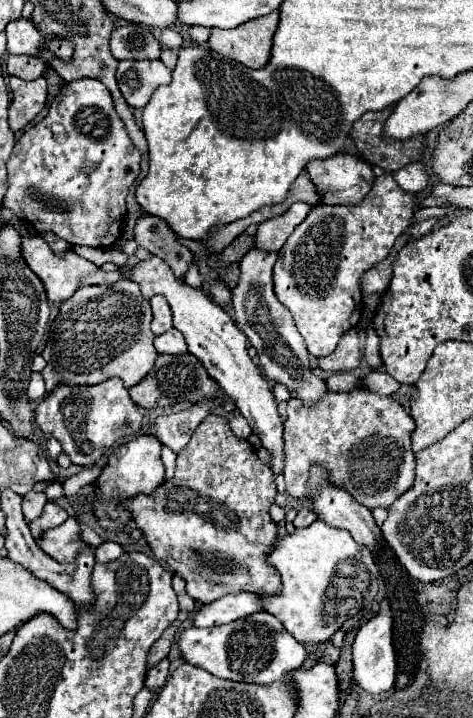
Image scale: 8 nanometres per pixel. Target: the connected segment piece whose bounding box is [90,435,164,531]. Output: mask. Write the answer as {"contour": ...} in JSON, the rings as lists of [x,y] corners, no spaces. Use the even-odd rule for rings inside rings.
{"contour":[[[136,435],[130,441],[116,447],[114,453],[108,457],[108,465],[104,467],[104,471],[98,477],[98,493],[94,493],[90,497],[90,501],[94,503],[94,509],[96,509],[96,517],[100,519],[102,527],[118,531],[130,519],[128,511],[124,511],[122,507],[116,505],[118,495],[132,497],[138,493],[152,493],[154,487],[158,487],[164,481],[164,463],[160,459],[160,447],[162,447],[162,443],[154,435]]]}

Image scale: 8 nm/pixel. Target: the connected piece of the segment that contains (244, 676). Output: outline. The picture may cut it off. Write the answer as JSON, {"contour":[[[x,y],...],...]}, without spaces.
{"contour":[[[266,611],[252,613],[244,619],[220,627],[188,627],[178,637],[178,647],[188,663],[200,665],[214,677],[256,685],[272,685],[280,681],[288,671],[298,669],[304,663],[304,657],[308,655],[304,645],[300,645],[284,629],[284,625]]]}

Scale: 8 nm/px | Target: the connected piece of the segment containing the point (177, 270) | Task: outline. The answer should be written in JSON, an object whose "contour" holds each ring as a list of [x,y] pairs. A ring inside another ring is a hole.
{"contour":[[[144,211],[134,227],[134,241],[152,255],[164,259],[176,277],[184,277],[192,261],[192,251],[178,241],[178,235],[156,215]]]}

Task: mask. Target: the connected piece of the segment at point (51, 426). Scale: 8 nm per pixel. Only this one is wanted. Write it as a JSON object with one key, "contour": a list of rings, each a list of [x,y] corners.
{"contour":[[[118,377],[100,385],[56,385],[36,407],[34,427],[42,437],[56,437],[72,463],[94,467],[104,459],[104,451],[138,433],[142,413],[130,399]]]}

